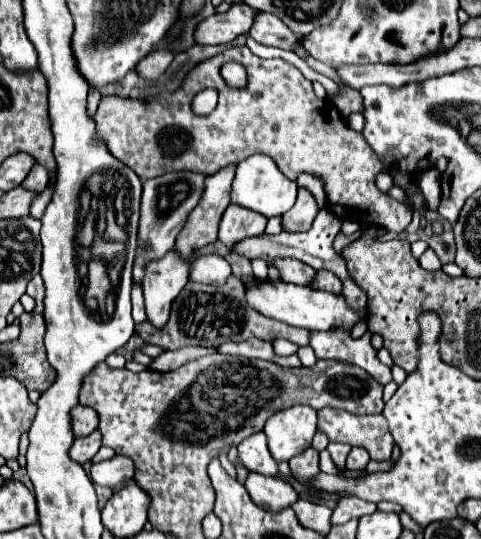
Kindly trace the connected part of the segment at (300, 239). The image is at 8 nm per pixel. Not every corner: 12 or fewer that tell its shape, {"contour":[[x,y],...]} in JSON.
{"contour":[[328,208],[310,230],[262,234],[238,242],[240,256],[296,258],[342,280],[352,306],[366,306],[366,292],[334,250],[342,220]]}

